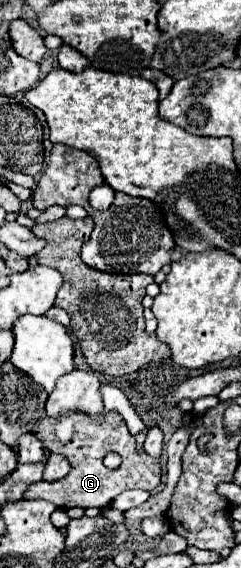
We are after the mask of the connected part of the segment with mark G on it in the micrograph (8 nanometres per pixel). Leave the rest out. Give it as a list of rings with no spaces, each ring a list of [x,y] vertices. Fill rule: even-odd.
[[[72,412],[62,418],[44,418],[44,420],[62,420],[62,422],[42,422],[36,430],[42,444],[54,454],[62,454],[68,458],[72,470],[68,476],[56,482],[39,481],[26,488],[24,498],[34,500],[42,498],[52,502],[58,508],[106,508],[118,494],[124,490],[146,490],[152,492],[160,484],[160,458],[150,458],[144,450],[136,448],[136,438],[126,428],[122,416],[118,412],[104,412],[102,422],[92,422],[88,416]],[[108,452],[116,452],[122,456],[122,464],[118,470],[108,470],[102,464],[102,458]]]

